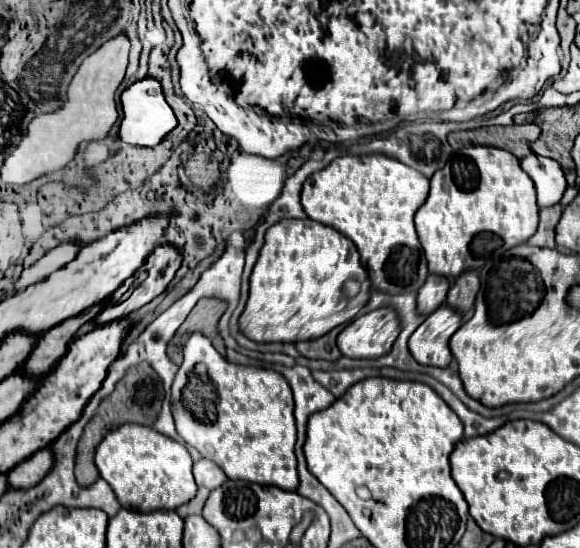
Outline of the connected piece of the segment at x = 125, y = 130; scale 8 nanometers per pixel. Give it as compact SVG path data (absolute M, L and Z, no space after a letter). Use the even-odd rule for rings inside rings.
M144 77L126 87L122 93L122 107L124 107L124 119L120 125L120 137L130 145L154 147L178 125L178 119L164 97L160 81L156 81L154 77Z

